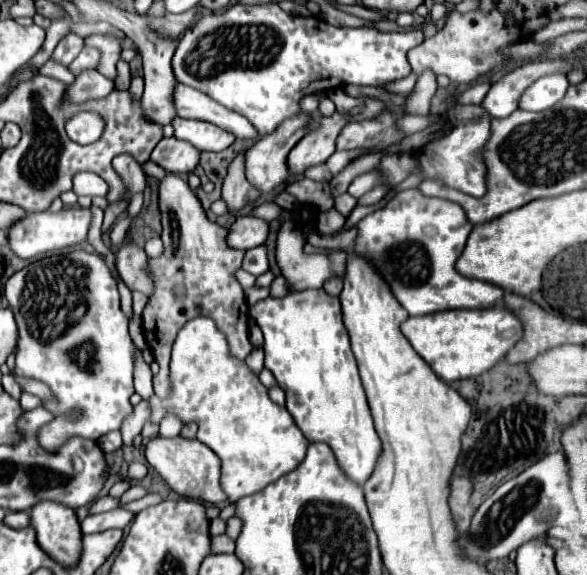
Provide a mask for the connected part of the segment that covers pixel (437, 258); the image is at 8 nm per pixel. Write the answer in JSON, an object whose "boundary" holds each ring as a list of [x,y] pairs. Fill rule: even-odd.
{"boundary":[[[413,188],[395,194],[383,208],[357,224],[353,252],[369,260],[409,316],[449,308],[489,308],[501,302],[503,290],[495,284],[465,278],[455,268],[471,230],[473,226],[469,226],[461,206],[441,198],[425,198]]]}

